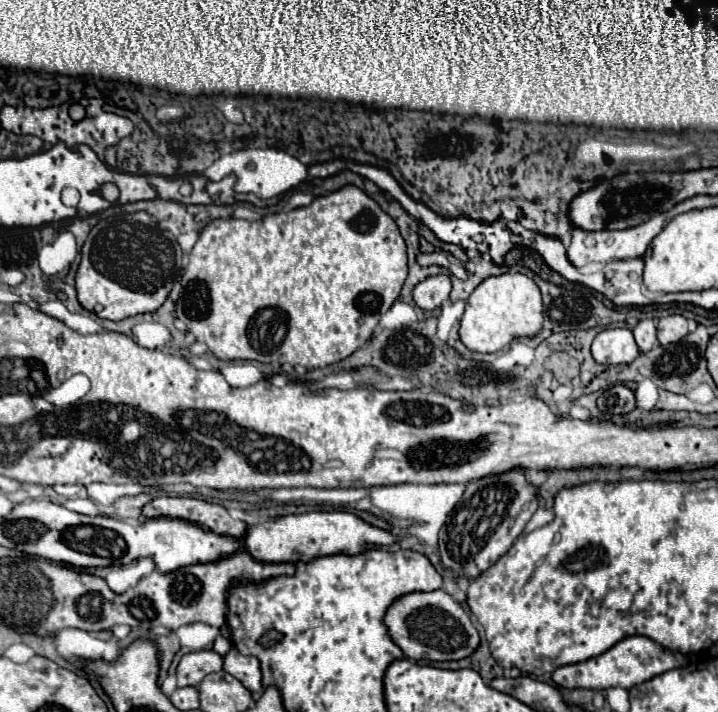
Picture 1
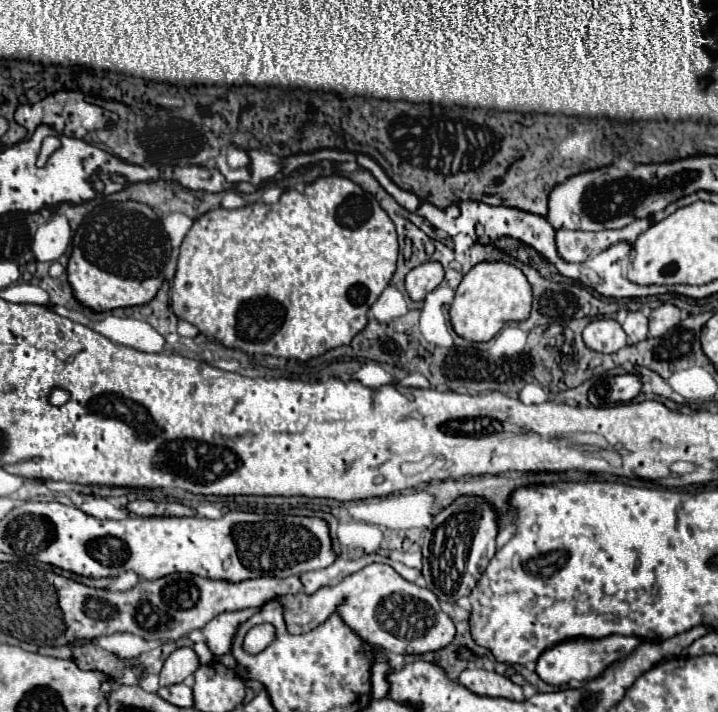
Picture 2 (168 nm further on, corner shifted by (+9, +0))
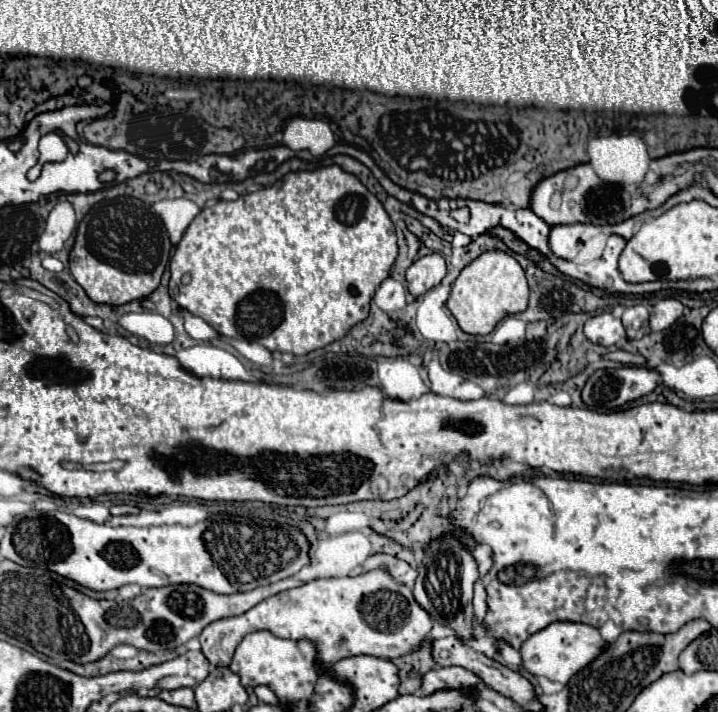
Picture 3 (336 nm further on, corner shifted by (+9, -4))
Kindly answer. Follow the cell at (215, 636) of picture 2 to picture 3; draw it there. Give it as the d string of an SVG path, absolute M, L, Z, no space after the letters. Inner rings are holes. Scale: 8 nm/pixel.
M374 569L356 577L338 577L338 579L314 579L304 583L302 587L294 587L288 591L282 591L278 595L272 595L264 599L262 603L254 605L250 611L238 615L238 617L228 617L210 623L202 633L200 633L200 643L202 643L202 653L212 665L222 665L226 667L234 655L234 649L238 643L244 639L244 635L252 631L270 631L276 637L282 639L308 639L316 645L316 661L322 669L332 667L336 661L350 657L350 655L374 655L382 659L394 659L406 653L412 653L414 649L420 647L422 639L426 633L432 629L432 619L430 615L416 603L412 589L408 589L402 583L396 583L384 569Z

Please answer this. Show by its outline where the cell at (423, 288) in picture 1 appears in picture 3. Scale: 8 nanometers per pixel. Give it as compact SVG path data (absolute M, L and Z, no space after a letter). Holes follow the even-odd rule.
M430 253L420 259L416 259L408 271L406 271L406 283L408 291L414 297L424 295L428 289L438 285L446 275L446 263L440 253Z

